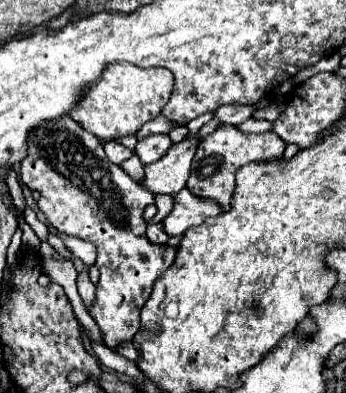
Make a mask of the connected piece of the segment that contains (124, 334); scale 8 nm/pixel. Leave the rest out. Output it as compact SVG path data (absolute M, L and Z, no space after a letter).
M61 115L53 123L43 123L29 133L27 155L21 159L21 181L39 191L39 209L47 221L67 235L97 245L99 283L89 315L101 331L101 339L109 349L123 341L131 341L139 327L139 311L151 295L153 283L173 265L175 247L153 245L145 237L143 209L155 197L145 187L133 183L119 165L111 163L103 151L103 143L87 133L69 115Z

